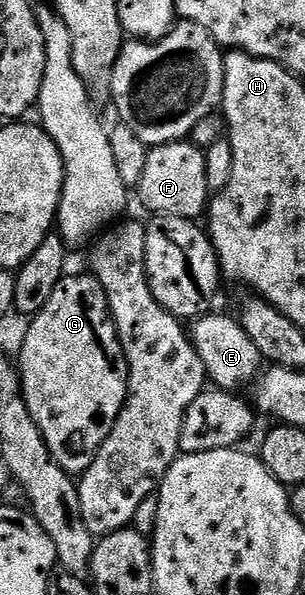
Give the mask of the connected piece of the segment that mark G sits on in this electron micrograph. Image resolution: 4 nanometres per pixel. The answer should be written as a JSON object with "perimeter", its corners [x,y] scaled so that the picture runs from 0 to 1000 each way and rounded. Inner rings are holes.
{"perimeter":[[[292,457],[272,461],[220,459],[197,471],[197,477],[184,477],[170,497],[157,503],[157,511],[144,511],[144,518],[128,528],[108,529],[95,536],[98,550],[92,561],[79,570],[79,582],[52,597],[52,615],[66,624],[72,639],[72,671],[85,676],[85,684],[108,703],[115,713],[131,719],[131,726],[144,733],[144,739],[164,755],[164,765],[184,773],[184,780],[197,780],[197,787],[210,787],[216,795],[233,800],[266,800],[279,797],[315,766],[328,760],[328,753],[341,746],[341,739],[354,739],[354,733],[367,726],[367,719],[380,713],[380,706],[393,699],[393,692],[413,677],[413,661],[420,659],[420,639],[426,637],[426,613],[407,598],[407,585],[387,570],[387,553],[374,543],[374,533],[361,529],[361,513],[354,511],[354,497],[341,491],[341,484],[328,477],[328,471],[311,467]]]}

